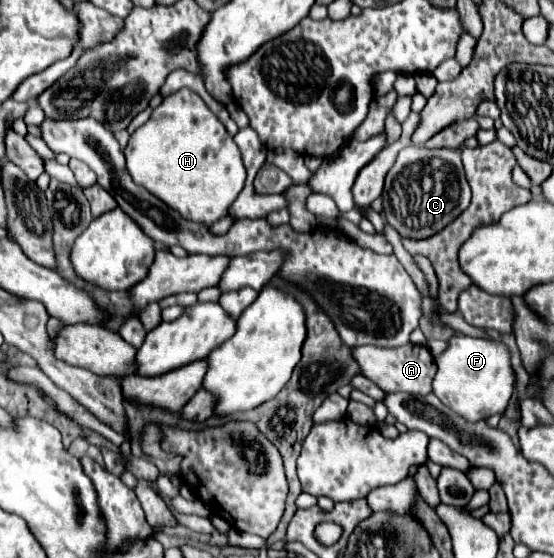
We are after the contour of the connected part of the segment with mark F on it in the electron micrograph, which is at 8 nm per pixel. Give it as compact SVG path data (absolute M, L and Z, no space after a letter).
M456 334L448 340L448 350L436 358L436 366L438 372L432 382L434 394L464 420L478 422L500 414L512 396L514 370L510 364L510 352L502 342Z

